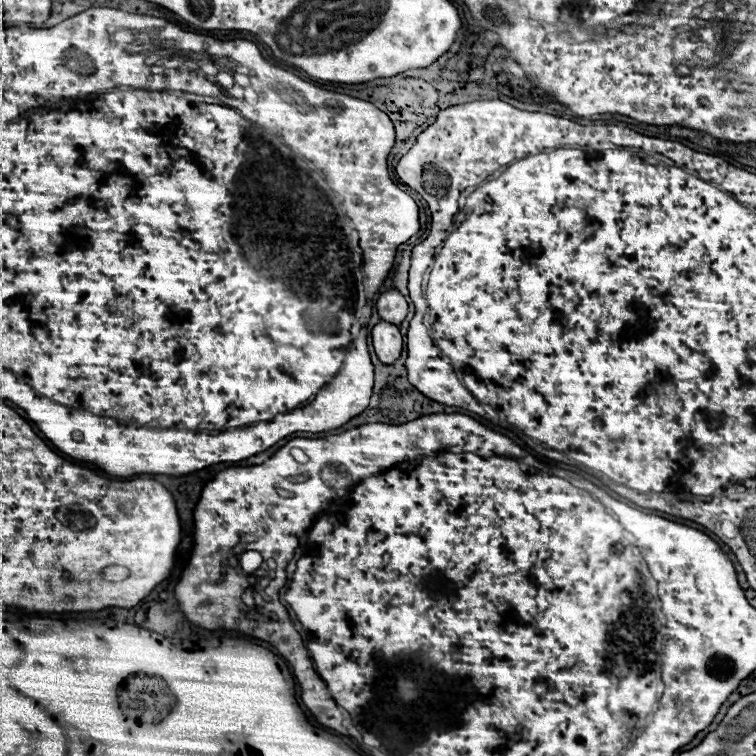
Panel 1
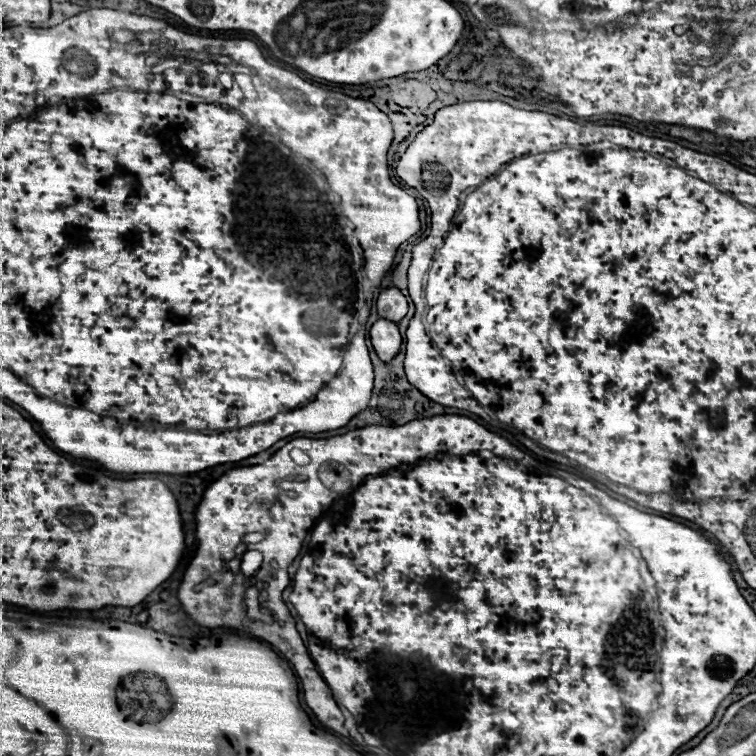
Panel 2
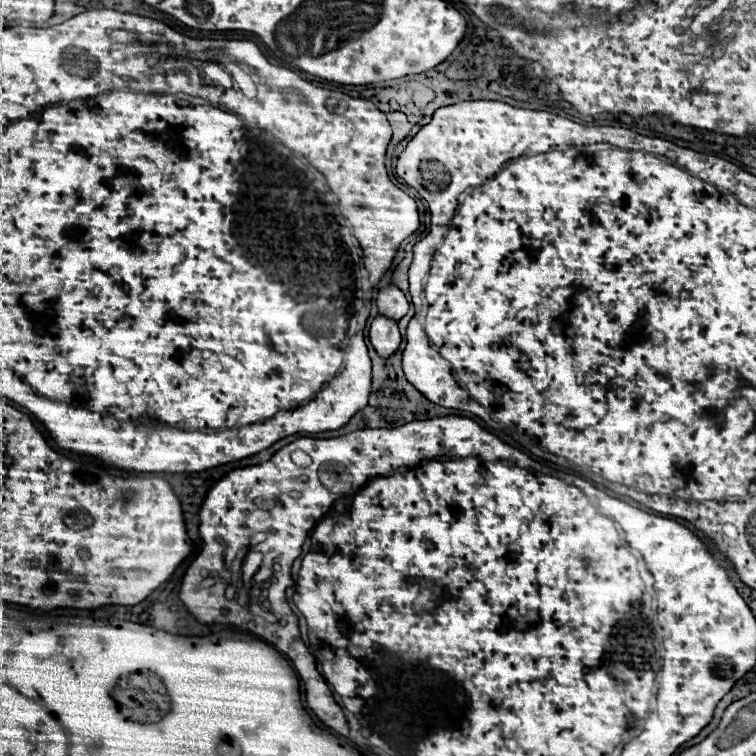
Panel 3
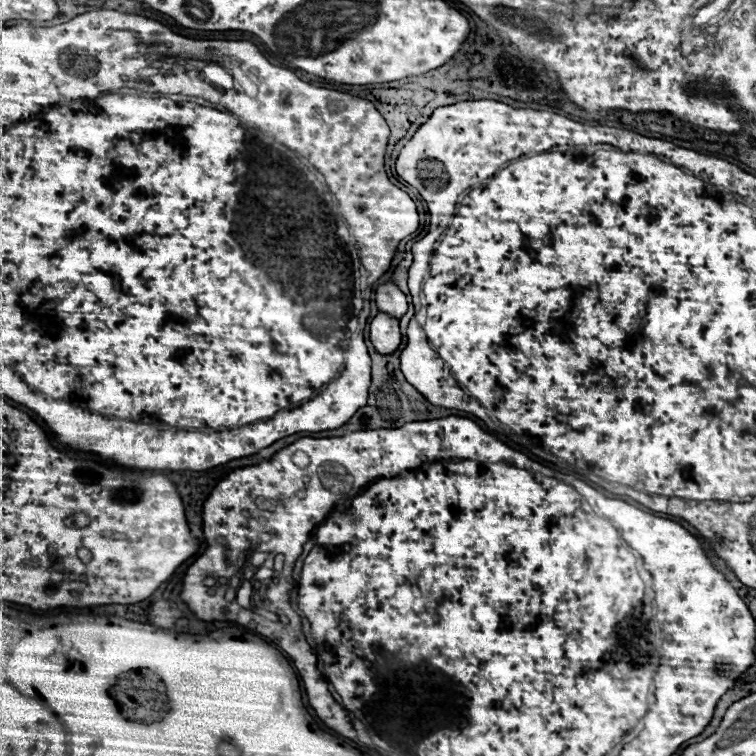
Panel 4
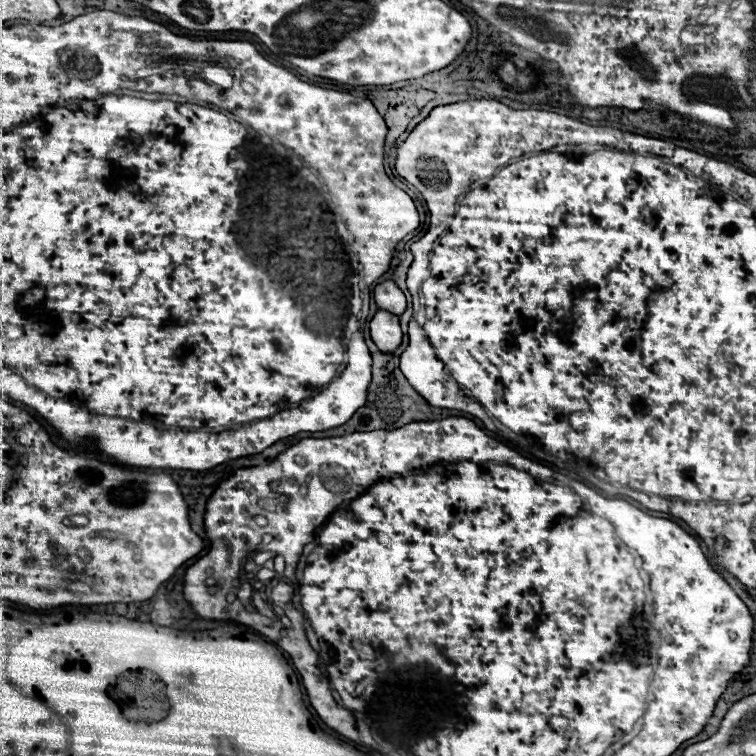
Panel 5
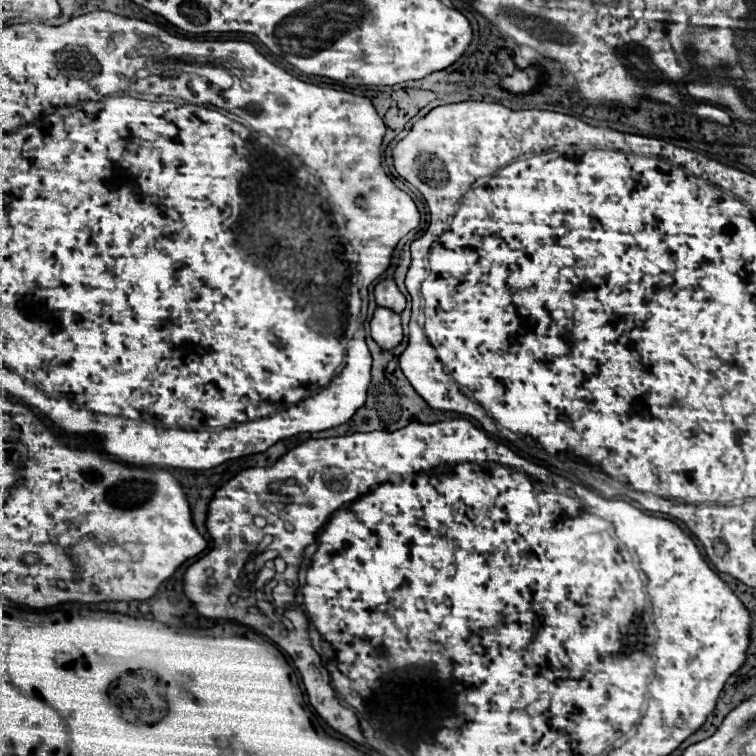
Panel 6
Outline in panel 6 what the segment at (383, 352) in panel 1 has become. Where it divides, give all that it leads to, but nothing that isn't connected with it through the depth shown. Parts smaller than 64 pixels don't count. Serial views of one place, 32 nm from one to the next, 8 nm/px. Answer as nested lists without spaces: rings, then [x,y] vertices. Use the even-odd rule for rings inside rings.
[[[376,308],[372,320],[372,338],[382,350],[394,350],[402,342],[402,324],[400,316],[386,308]]]

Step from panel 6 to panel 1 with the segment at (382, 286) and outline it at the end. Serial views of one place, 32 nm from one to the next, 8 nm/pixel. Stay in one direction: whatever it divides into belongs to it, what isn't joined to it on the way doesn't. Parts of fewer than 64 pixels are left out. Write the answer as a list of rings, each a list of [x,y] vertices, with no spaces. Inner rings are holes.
[[[390,290],[390,292],[380,294],[376,306],[378,306],[380,318],[384,322],[390,322],[390,324],[396,324],[396,326],[402,324],[402,320],[406,318],[406,312],[408,312],[408,304],[398,290]]]

